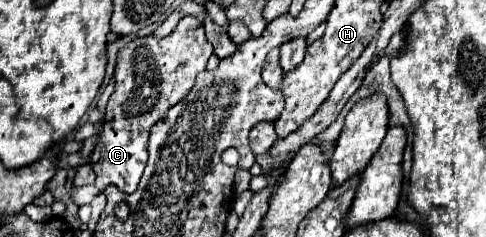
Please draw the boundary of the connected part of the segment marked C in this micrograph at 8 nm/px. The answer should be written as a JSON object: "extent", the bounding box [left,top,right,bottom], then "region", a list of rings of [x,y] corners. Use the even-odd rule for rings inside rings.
{"extent":[91,17,213,193],"region":[[[183,17],[171,35],[157,39],[155,35],[135,37],[117,53],[115,91],[109,97],[105,121],[95,151],[91,155],[93,171],[97,175],[95,187],[103,191],[107,185],[117,185],[125,193],[133,193],[139,185],[141,173],[147,165],[147,135],[149,129],[177,105],[193,87],[199,71],[205,71],[207,59],[213,55],[211,43],[205,39],[203,23],[195,17]],[[145,49],[155,61],[155,67],[145,67]]]}

